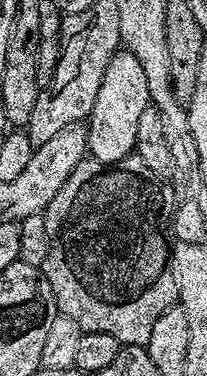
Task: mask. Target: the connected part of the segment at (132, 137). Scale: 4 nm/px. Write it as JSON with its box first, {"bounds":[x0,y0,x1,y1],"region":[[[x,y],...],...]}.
{"bounds":[86,50,151,164],"region":[[[119,50],[104,70],[104,82],[100,82],[100,94],[96,94],[96,106],[86,128],[86,151],[101,164],[115,164],[131,155],[136,146],[136,129],[140,127],[140,114],[151,107],[148,82],[140,61],[130,52]]]}

